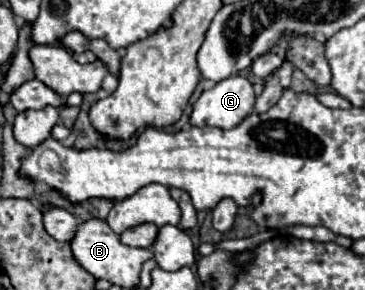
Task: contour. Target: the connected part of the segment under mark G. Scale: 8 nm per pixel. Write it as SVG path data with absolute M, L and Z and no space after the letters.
M231 75L231 77L223 79L223 81L219 81L213 89L203 91L199 95L199 99L193 105L189 123L195 125L195 127L209 125L209 127L219 127L219 129L231 129L231 127L239 125L253 111L253 105L255 105L253 85L241 75Z

